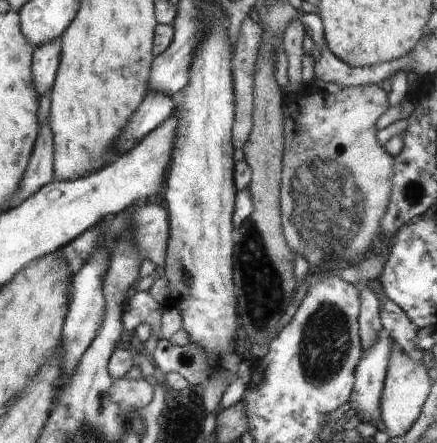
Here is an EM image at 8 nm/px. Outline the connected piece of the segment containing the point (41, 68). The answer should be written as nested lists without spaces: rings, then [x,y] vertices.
[[[61,37],[55,41],[34,47],[34,87],[38,90],[39,97],[49,93],[53,87],[54,79],[61,61]]]

